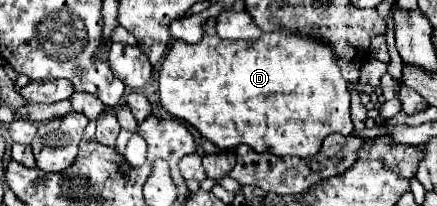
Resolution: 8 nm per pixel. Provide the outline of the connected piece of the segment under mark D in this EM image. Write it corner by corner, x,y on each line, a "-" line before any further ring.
272,32
256,42
220,40
218,36
206,36
198,44
178,40
168,50
158,74
158,94
164,110
192,124
220,150
248,144
260,154
272,152
276,156
308,158
320,150
326,136
348,136
354,132
348,82
340,74
336,56
332,48
308,36
284,36
282,32

